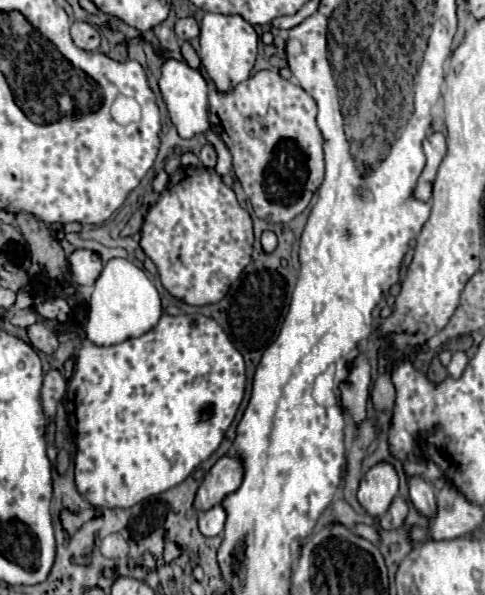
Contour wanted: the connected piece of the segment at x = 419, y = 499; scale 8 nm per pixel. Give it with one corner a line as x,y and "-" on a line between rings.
412,477
408,487
410,487
410,501
412,501
414,509
420,515
432,519
432,515
436,515
436,495
434,495
432,485
428,485
420,477

